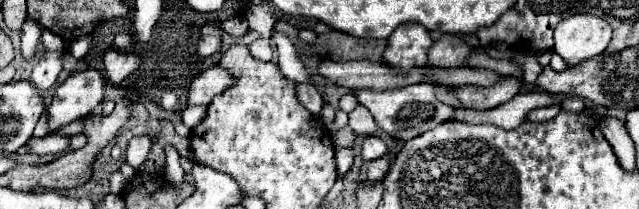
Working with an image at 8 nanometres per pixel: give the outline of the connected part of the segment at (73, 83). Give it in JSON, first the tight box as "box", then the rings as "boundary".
{"box":[47,70,105,132],"boundary":[[[83,70],[71,74],[53,96],[53,102],[47,108],[47,130],[57,132],[63,126],[89,116],[103,100],[105,78],[99,70]]]}

